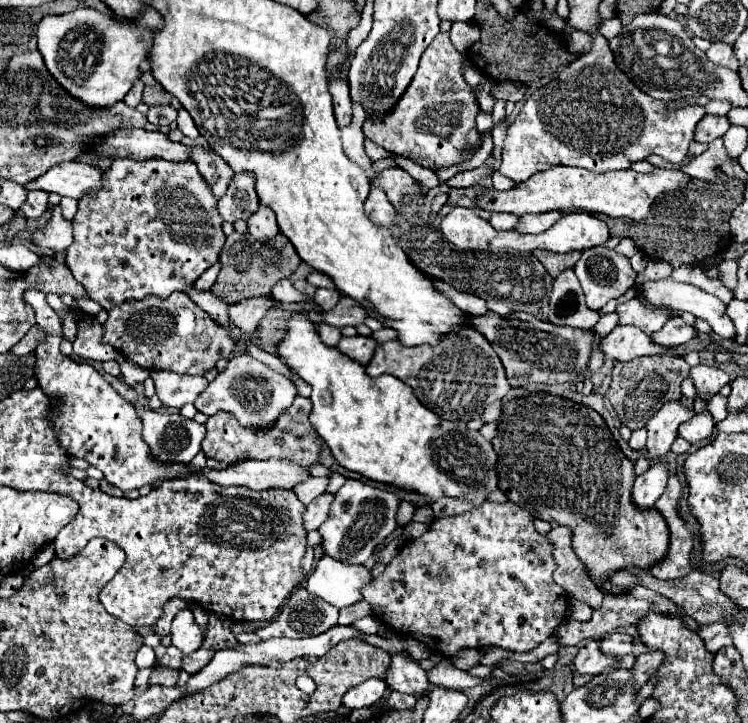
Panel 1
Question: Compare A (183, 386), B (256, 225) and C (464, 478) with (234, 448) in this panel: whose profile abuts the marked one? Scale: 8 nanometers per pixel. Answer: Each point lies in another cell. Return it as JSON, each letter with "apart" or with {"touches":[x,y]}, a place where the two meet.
{"A":"apart","B":"apart","C":{"touches":[313,425]}}

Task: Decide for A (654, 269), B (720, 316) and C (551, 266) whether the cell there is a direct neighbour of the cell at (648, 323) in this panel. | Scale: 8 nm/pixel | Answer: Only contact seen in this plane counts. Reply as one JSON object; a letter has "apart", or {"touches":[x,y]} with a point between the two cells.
{"A":"apart","B":{"touches":[654,307]},"C":"apart"}

